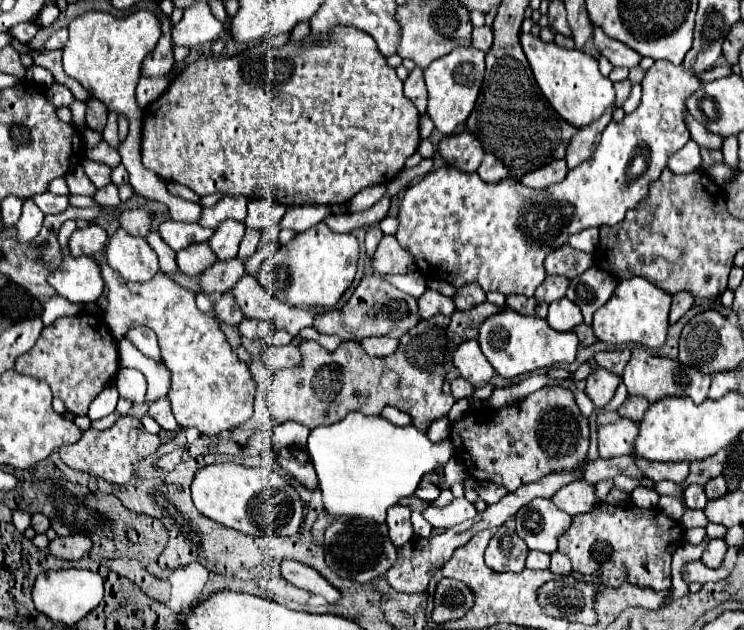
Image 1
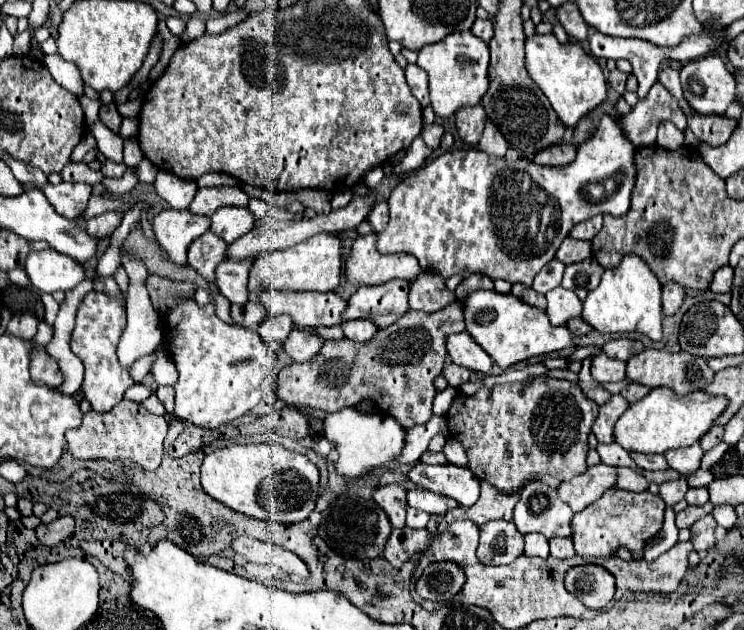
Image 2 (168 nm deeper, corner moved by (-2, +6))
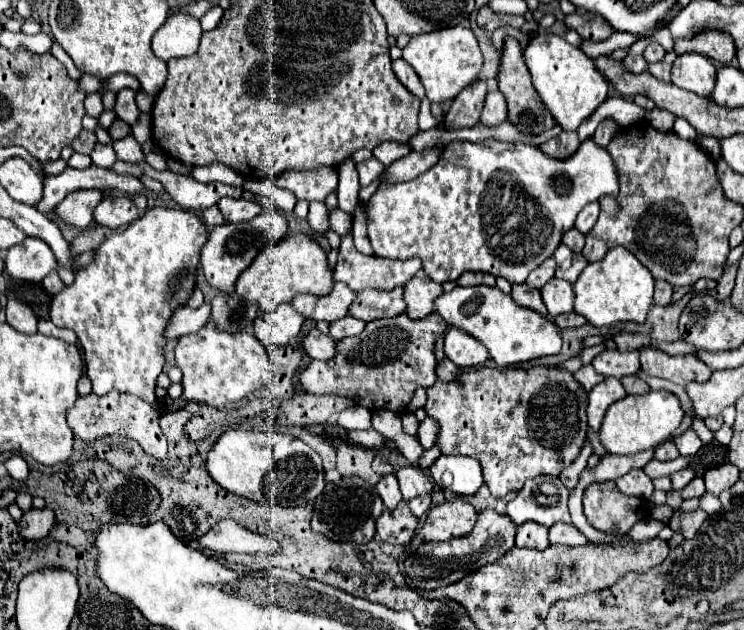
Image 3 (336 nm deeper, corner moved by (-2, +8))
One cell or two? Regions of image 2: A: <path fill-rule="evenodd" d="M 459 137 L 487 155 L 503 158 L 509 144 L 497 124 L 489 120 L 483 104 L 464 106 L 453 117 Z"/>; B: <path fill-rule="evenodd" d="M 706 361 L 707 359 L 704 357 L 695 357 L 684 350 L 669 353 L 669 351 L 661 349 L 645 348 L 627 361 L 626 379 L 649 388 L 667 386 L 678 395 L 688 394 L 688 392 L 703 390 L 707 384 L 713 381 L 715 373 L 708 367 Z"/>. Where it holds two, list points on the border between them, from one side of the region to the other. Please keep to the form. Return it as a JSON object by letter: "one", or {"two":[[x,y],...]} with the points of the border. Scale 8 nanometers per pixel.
{"A":{"two":[[488,120],[484,123],[476,146]]},"B":"one"}

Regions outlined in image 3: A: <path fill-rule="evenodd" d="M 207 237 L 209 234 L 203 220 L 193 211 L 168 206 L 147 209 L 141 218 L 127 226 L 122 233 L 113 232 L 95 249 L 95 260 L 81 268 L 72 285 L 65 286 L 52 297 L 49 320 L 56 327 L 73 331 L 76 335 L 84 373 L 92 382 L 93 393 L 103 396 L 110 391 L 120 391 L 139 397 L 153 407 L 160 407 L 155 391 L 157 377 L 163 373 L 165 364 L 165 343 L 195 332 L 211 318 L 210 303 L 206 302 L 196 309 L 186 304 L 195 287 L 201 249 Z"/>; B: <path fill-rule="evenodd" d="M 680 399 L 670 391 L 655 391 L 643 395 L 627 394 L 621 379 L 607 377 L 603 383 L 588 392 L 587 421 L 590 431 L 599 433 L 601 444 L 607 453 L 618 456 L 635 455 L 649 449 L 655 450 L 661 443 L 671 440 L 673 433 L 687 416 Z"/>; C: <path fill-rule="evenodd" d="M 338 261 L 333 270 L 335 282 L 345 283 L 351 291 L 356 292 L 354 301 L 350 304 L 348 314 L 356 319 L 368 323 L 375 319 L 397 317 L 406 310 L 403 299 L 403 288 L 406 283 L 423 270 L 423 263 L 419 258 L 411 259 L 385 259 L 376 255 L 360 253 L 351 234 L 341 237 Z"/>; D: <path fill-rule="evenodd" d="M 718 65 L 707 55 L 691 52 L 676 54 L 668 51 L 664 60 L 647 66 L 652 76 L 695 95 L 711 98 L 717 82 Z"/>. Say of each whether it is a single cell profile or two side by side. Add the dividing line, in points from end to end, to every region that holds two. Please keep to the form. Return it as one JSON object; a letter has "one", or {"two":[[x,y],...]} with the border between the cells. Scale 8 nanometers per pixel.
{"A":{"two":[[185,304],[182,304],[169,317],[162,331],[162,338],[165,342]]},"B":{"two":[[627,394],[616,400],[605,411],[599,432]]},"C":{"two":[[402,288],[400,286],[394,286],[391,289],[366,287],[356,292]]},"D":{"two":[[677,54],[670,67],[671,83]]}}

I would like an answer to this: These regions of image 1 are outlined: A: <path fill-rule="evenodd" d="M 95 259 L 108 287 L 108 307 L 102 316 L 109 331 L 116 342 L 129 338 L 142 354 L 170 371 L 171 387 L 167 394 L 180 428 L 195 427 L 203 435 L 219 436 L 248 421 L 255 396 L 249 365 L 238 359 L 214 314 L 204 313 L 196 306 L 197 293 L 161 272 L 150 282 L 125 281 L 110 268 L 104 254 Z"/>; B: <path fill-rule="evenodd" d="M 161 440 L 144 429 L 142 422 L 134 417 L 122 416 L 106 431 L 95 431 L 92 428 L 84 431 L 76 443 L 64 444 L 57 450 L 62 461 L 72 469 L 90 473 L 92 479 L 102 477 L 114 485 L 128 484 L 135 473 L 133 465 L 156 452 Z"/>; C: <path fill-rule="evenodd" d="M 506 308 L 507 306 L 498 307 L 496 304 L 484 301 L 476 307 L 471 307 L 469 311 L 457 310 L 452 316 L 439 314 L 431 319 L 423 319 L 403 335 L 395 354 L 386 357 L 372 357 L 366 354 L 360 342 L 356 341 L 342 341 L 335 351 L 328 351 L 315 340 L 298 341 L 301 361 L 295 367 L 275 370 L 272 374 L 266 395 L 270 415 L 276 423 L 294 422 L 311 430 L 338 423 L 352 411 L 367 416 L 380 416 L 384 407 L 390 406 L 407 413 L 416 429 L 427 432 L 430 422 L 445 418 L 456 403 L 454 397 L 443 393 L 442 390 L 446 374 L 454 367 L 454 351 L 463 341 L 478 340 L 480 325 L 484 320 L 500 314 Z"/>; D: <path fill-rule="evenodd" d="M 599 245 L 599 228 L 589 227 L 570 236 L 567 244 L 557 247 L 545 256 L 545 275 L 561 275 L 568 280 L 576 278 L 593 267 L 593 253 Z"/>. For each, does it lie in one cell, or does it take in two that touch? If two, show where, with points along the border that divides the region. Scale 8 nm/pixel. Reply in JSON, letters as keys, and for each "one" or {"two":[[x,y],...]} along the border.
{"A":{"two":[[126,337],[125,333],[130,328],[144,326],[149,329],[156,337],[163,363]]},"B":"one","C":"one","D":{"two":[[566,244],[577,250],[592,254]]}}

